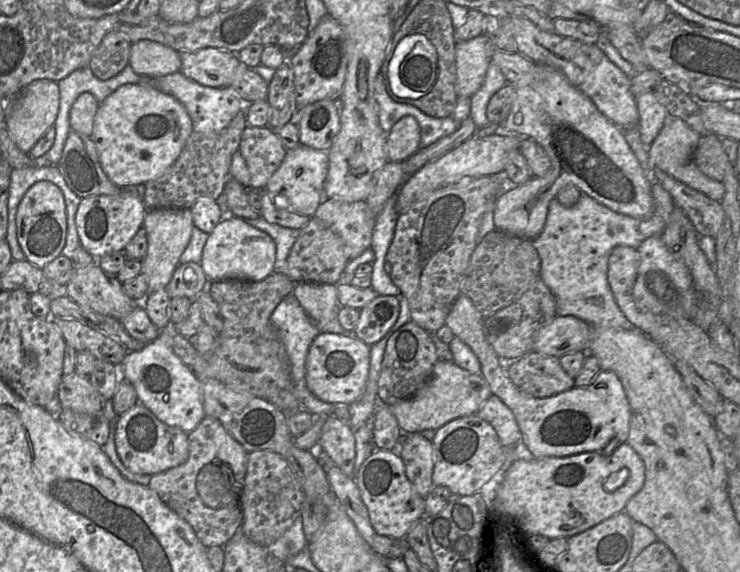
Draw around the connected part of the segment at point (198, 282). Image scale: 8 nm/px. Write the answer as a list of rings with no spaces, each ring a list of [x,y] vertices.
[[[180,263],[166,289],[171,299],[186,297],[193,300],[203,291],[207,279],[200,264]]]

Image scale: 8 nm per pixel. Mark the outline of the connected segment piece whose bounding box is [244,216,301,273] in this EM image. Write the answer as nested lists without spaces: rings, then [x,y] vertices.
[[[262,216],[256,219],[244,219],[248,224],[267,233],[275,242],[276,245],[276,260],[274,264],[275,273],[284,273],[285,264],[289,252],[298,238],[299,229],[287,228],[278,224],[270,223]]]

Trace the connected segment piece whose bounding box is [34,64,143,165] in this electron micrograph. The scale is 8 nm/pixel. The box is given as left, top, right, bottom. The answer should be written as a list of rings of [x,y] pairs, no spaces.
[[[127,65],[120,73],[108,80],[98,79],[89,66],[75,70],[70,75],[58,81],[60,92],[59,111],[54,123],[56,135],[53,146],[42,157],[34,159],[37,165],[58,165],[71,130],[69,114],[72,105],[83,92],[90,92],[101,103],[120,86],[127,83],[138,84],[143,76],[136,74]]]

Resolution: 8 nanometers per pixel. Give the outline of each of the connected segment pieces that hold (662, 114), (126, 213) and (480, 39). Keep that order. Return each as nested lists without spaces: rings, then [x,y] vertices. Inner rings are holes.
[[[653,91],[644,92],[636,98],[639,111],[640,139],[645,146],[649,147],[662,130],[668,113],[657,100]]]
[[[122,189],[114,195],[97,195],[81,199],[75,222],[81,246],[95,259],[123,251],[143,226],[147,208],[135,189]]]
[[[486,33],[456,43],[455,89],[458,97],[471,98],[480,89],[495,50],[493,37]]]

